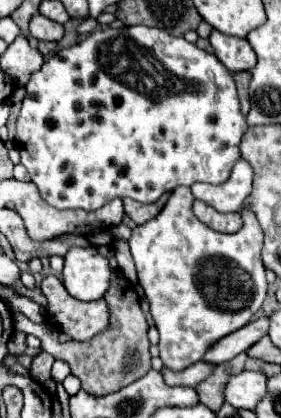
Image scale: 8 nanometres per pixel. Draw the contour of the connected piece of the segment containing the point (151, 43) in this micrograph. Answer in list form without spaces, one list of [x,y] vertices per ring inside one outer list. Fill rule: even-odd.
[[[134,25],[124,29],[102,29],[94,31],[88,39],[82,43],[76,43],[72,47],[60,49],[52,53],[40,71],[32,73],[28,85],[26,85],[26,97],[22,101],[22,109],[18,115],[16,125],[16,147],[22,157],[22,165],[30,173],[32,181],[38,185],[40,195],[44,201],[56,209],[84,209],[84,211],[96,211],[98,207],[110,203],[112,199],[130,197],[140,203],[154,203],[162,193],[174,191],[180,185],[190,187],[192,183],[212,183],[220,185],[230,177],[232,167],[236,161],[240,161],[240,141],[248,129],[246,117],[240,111],[240,101],[236,93],[236,83],[232,73],[226,71],[226,67],[216,59],[216,55],[206,53],[198,49],[194,43],[188,43],[184,37],[174,37],[166,31],[160,31],[156,27],[146,25]]]

